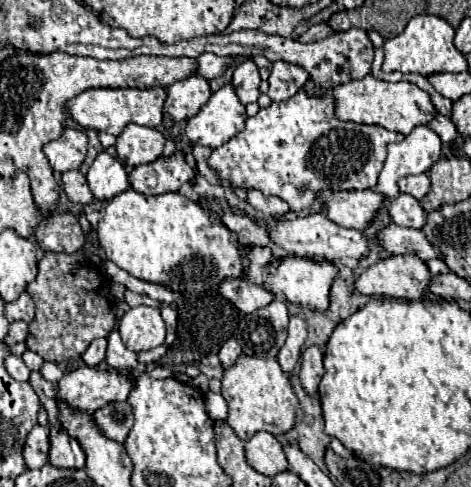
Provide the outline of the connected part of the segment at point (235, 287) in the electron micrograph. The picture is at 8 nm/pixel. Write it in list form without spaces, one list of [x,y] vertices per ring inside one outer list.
[[[230,278],[220,286],[220,294],[228,298],[244,314],[252,314],[274,300],[274,294],[264,290],[262,286],[256,286],[254,282],[248,280],[234,280],[234,278]]]

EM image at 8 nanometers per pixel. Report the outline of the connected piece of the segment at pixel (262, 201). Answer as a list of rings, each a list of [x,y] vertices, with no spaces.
[[[248,190],[248,202],[258,212],[262,212],[266,218],[270,218],[270,216],[284,216],[284,214],[290,212],[290,206],[282,198],[264,196],[264,194],[260,194],[260,190]]]

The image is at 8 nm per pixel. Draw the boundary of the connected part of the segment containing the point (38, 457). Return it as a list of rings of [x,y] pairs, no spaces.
[[[36,424],[26,440],[24,446],[24,460],[28,468],[40,468],[48,464],[48,452],[50,452],[50,428]]]

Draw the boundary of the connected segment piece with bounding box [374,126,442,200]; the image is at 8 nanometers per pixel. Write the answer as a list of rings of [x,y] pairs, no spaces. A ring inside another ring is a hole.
[[[416,126],[402,142],[388,144],[388,156],[374,190],[394,200],[398,180],[410,174],[428,172],[430,166],[440,158],[440,152],[442,142],[436,132],[428,126]]]

